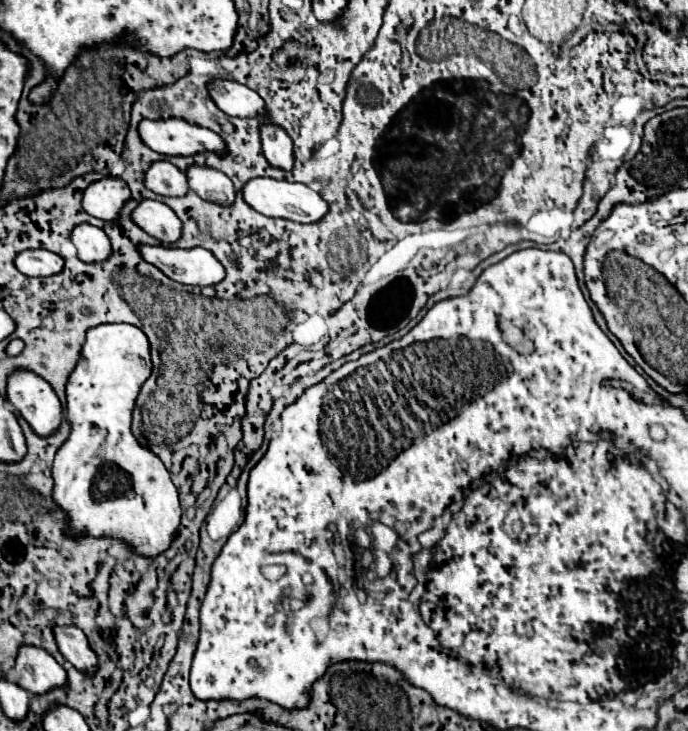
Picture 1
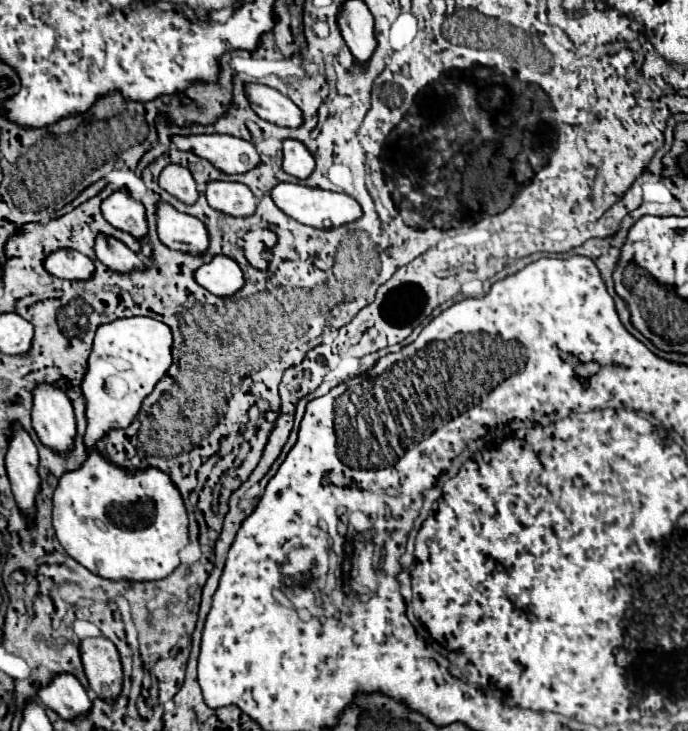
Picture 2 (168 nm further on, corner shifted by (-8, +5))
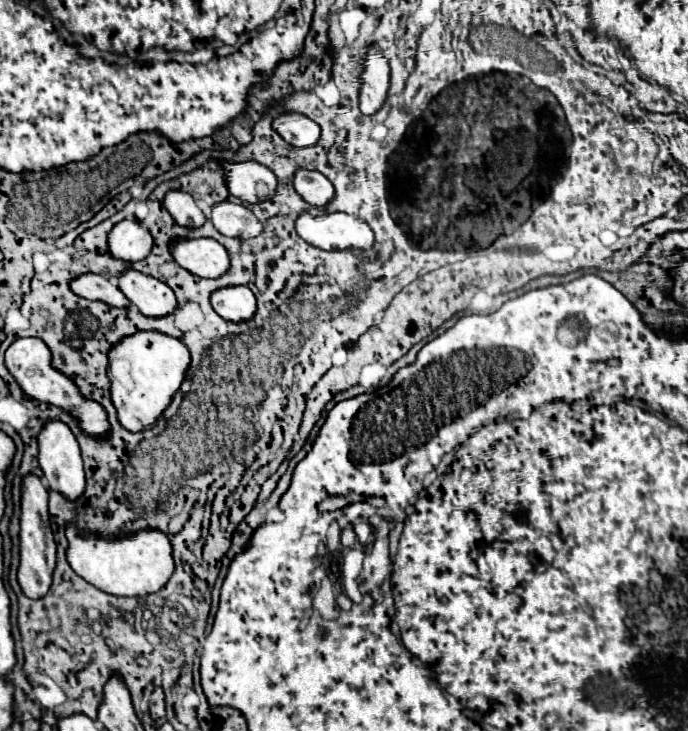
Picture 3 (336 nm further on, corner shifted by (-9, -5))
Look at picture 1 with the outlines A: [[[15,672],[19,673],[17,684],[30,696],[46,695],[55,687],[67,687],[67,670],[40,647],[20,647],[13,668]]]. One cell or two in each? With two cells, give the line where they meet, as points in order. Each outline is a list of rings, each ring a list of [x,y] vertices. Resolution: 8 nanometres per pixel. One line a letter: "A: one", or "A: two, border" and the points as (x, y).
A: one

